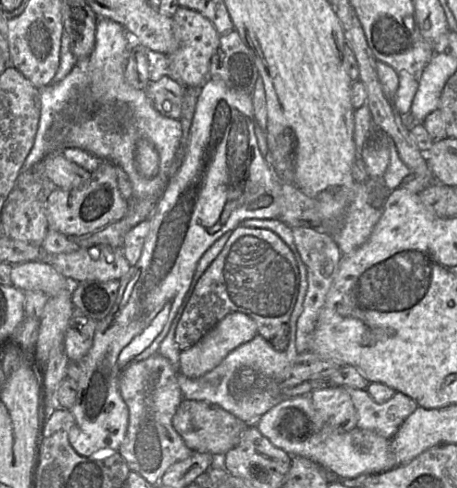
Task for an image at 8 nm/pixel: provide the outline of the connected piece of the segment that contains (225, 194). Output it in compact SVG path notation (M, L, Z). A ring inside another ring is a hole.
M208 78L200 88L184 158L148 218L150 228L141 257L120 279L115 303L108 315L96 323L93 345L83 358L85 368L77 381L75 403L69 410L74 422L68 433L70 444L79 455L100 456L119 449L129 425L129 408L120 392L122 373L130 365L158 352L191 285L200 258L218 238L246 219L279 219L284 206L282 184L270 161L259 150L251 95L234 92L222 81Z

